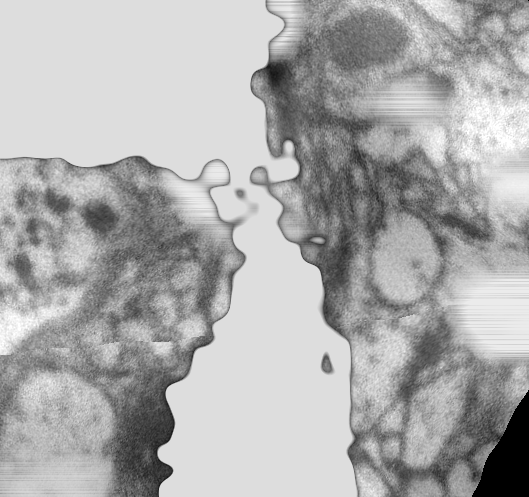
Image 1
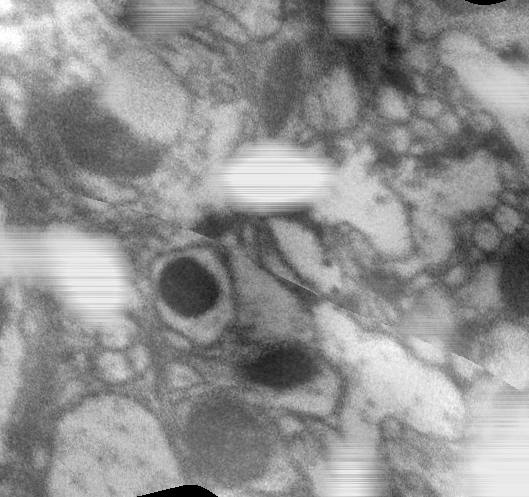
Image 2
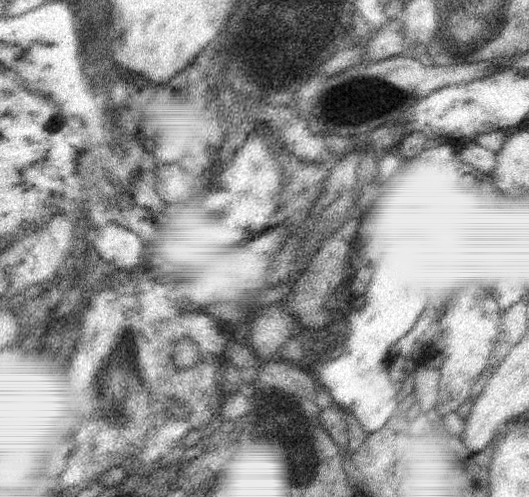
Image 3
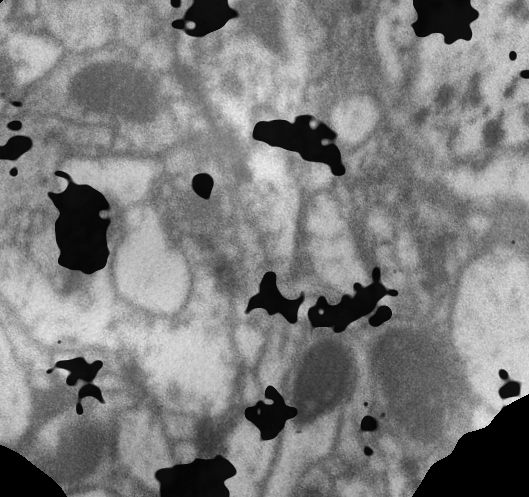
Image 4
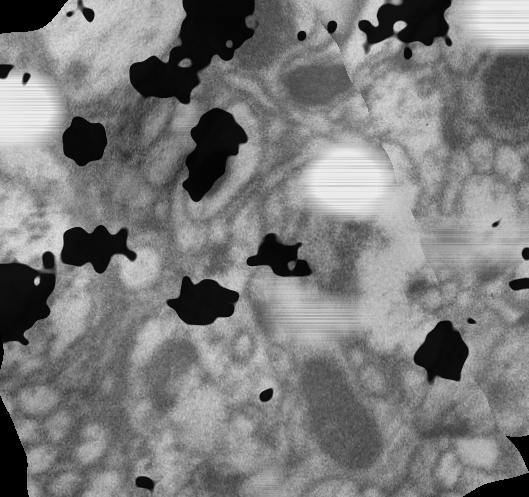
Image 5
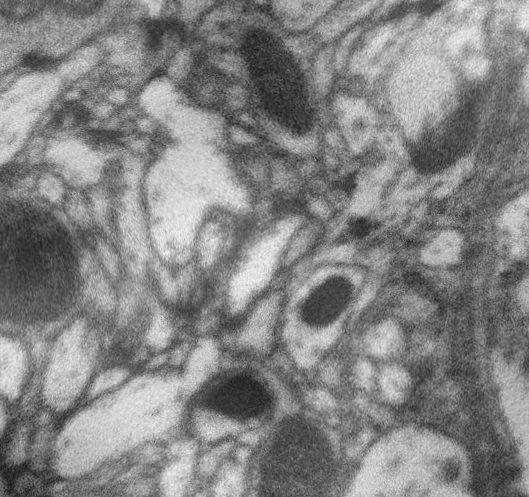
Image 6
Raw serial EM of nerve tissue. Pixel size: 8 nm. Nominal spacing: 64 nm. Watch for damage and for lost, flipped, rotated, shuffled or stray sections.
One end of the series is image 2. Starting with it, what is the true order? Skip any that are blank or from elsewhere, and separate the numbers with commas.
2, 6, 5, 3, 4, 1

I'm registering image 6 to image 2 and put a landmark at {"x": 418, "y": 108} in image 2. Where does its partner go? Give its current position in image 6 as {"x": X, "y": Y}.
{"x": 128, "y": 97}

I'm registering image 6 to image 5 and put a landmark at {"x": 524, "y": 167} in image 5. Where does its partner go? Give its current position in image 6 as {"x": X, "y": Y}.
{"x": 33, "y": 182}

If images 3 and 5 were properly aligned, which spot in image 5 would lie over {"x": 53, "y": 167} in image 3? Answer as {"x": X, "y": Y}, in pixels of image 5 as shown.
{"x": 58, "y": 235}

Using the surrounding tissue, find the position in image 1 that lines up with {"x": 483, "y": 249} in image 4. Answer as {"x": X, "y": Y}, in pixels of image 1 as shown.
{"x": 45, "y": 359}

